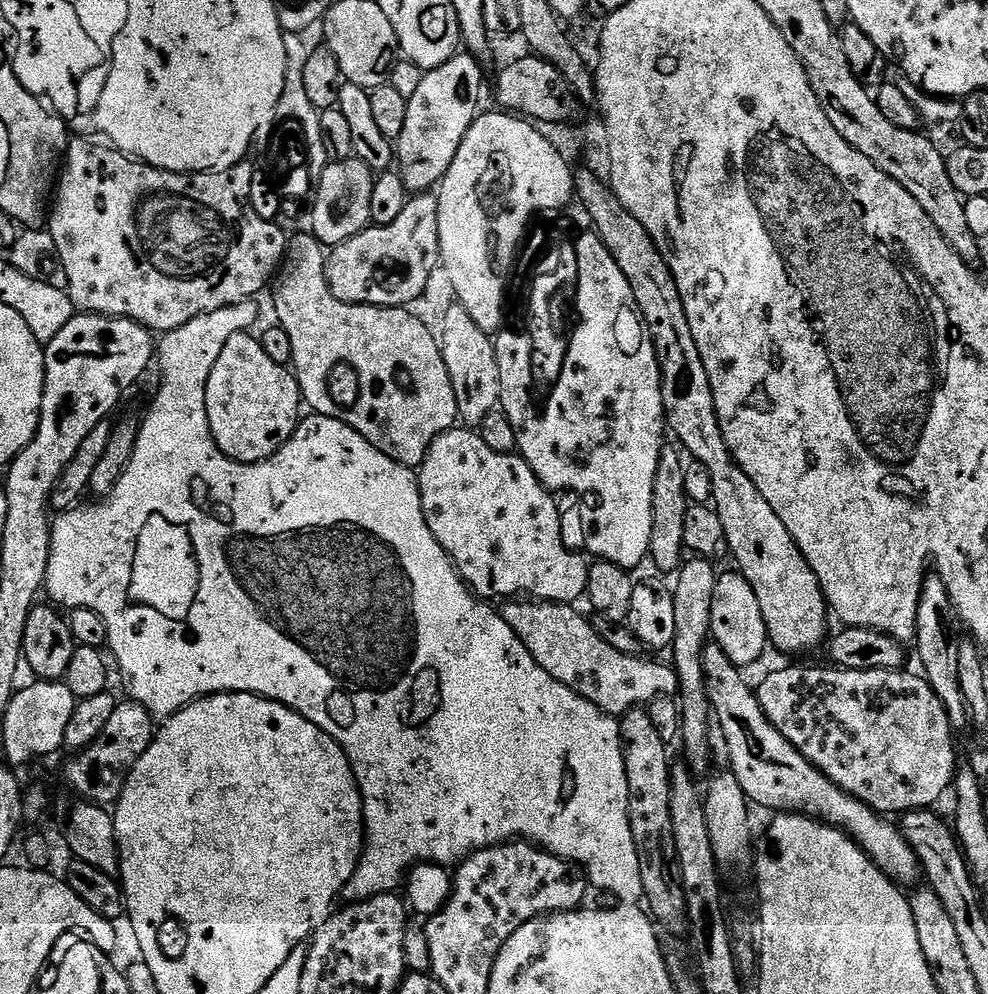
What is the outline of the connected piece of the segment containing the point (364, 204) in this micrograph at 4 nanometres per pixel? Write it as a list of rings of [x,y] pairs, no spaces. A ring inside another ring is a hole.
[[[355,158],[347,159],[333,159],[325,164],[323,172],[319,173],[315,181],[314,195],[310,200],[310,231],[324,246],[335,246],[354,238],[369,227],[372,218],[372,195],[376,176],[370,170],[370,166],[366,166],[366,162]]]

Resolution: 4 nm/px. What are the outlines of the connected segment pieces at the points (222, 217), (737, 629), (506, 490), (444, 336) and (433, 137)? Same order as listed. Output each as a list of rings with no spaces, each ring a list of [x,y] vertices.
[[[76,144],[72,148],[72,165],[63,166],[64,188],[56,188],[54,199],[50,204],[50,219],[47,231],[51,232],[61,256],[62,266],[66,270],[68,297],[81,313],[98,316],[121,316],[127,320],[138,322],[153,334],[173,332],[178,326],[198,318],[204,312],[213,312],[231,304],[240,304],[244,300],[259,297],[259,292],[277,275],[281,267],[286,247],[286,232],[277,227],[269,227],[264,221],[257,220],[248,208],[248,182],[242,172],[229,169],[229,179],[223,176],[192,176],[188,180],[184,176],[164,176],[161,172],[152,172],[151,168],[140,168],[140,164],[128,164],[128,160],[120,160],[120,156],[112,156],[112,152],[104,152],[104,148],[91,148],[88,144]]]
[[[721,571],[716,578],[714,602],[710,606],[710,626],[712,627],[710,636],[715,644],[722,646],[722,650],[726,650],[726,658],[730,658],[730,662],[734,662],[736,667],[741,670],[747,670],[763,654],[764,647],[766,649],[769,647],[770,641],[766,622],[762,618],[762,606],[758,606],[758,598],[754,594],[750,582],[746,582],[746,578],[741,576],[739,571],[731,571]]]
[[[457,426],[443,432],[428,448],[418,469],[420,501],[426,526],[452,559],[460,579],[477,597],[535,598],[549,604],[572,604],[588,590],[589,561],[564,545],[564,528],[551,491],[541,484],[523,456],[490,450],[479,431]]]
[[[452,302],[444,312],[440,332],[438,328],[438,339],[446,370],[450,374],[459,419],[465,425],[479,426],[486,414],[497,411],[500,402],[500,375],[493,337],[480,329],[478,322],[466,314],[459,302]]]
[[[457,54],[442,66],[427,69],[407,97],[408,109],[402,132],[394,141],[394,164],[409,193],[424,194],[443,180],[466,130],[475,122],[480,104],[480,87],[484,84],[481,64],[467,54]]]

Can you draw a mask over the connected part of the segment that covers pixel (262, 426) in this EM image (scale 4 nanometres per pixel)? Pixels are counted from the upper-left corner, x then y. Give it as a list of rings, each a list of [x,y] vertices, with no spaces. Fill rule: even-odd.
[[[248,332],[234,334],[222,346],[206,382],[206,414],[214,442],[231,460],[256,464],[274,455],[294,434],[302,419],[302,397],[295,371],[285,368]]]

